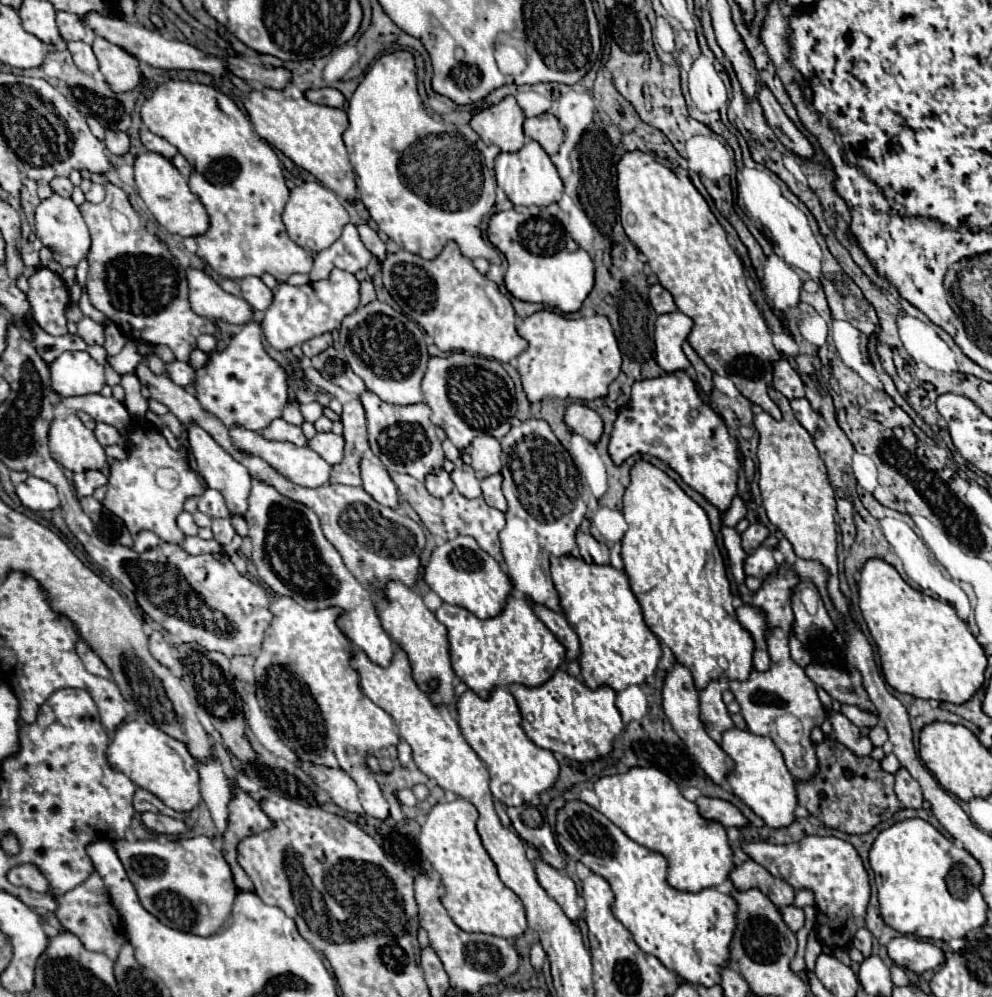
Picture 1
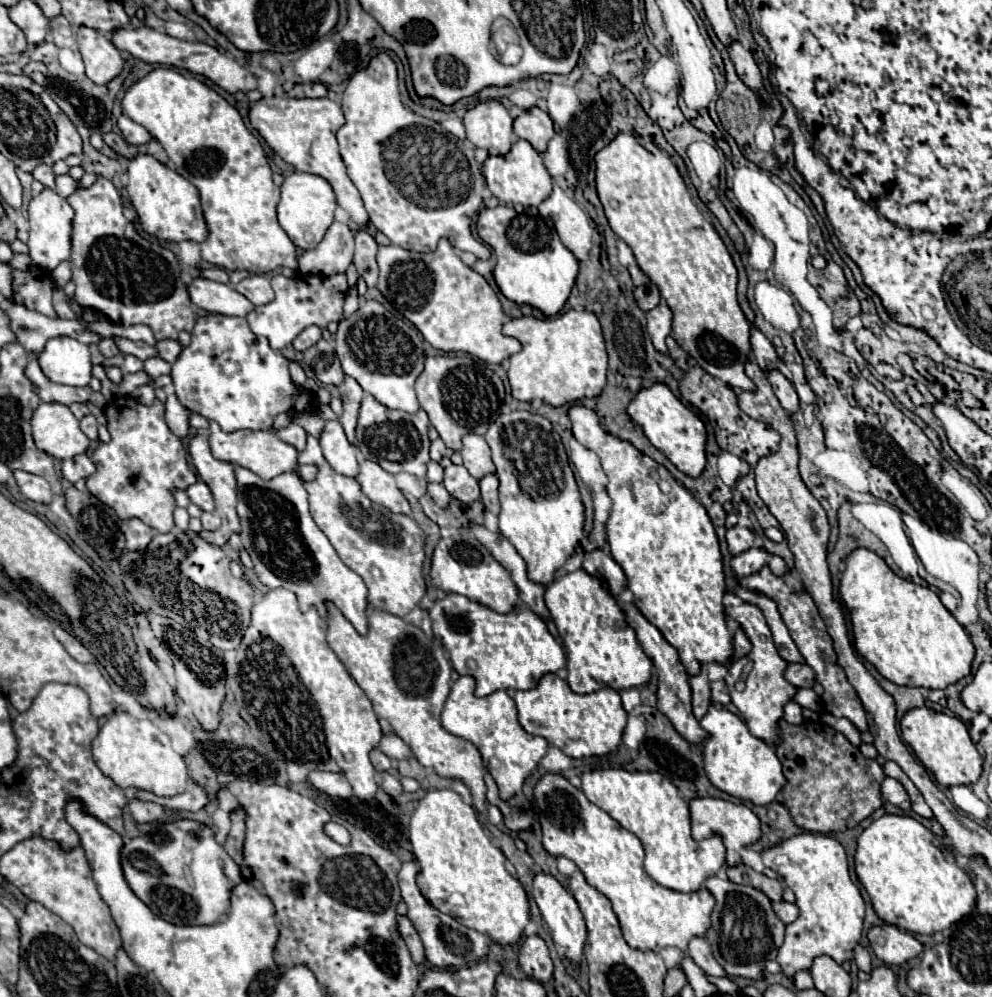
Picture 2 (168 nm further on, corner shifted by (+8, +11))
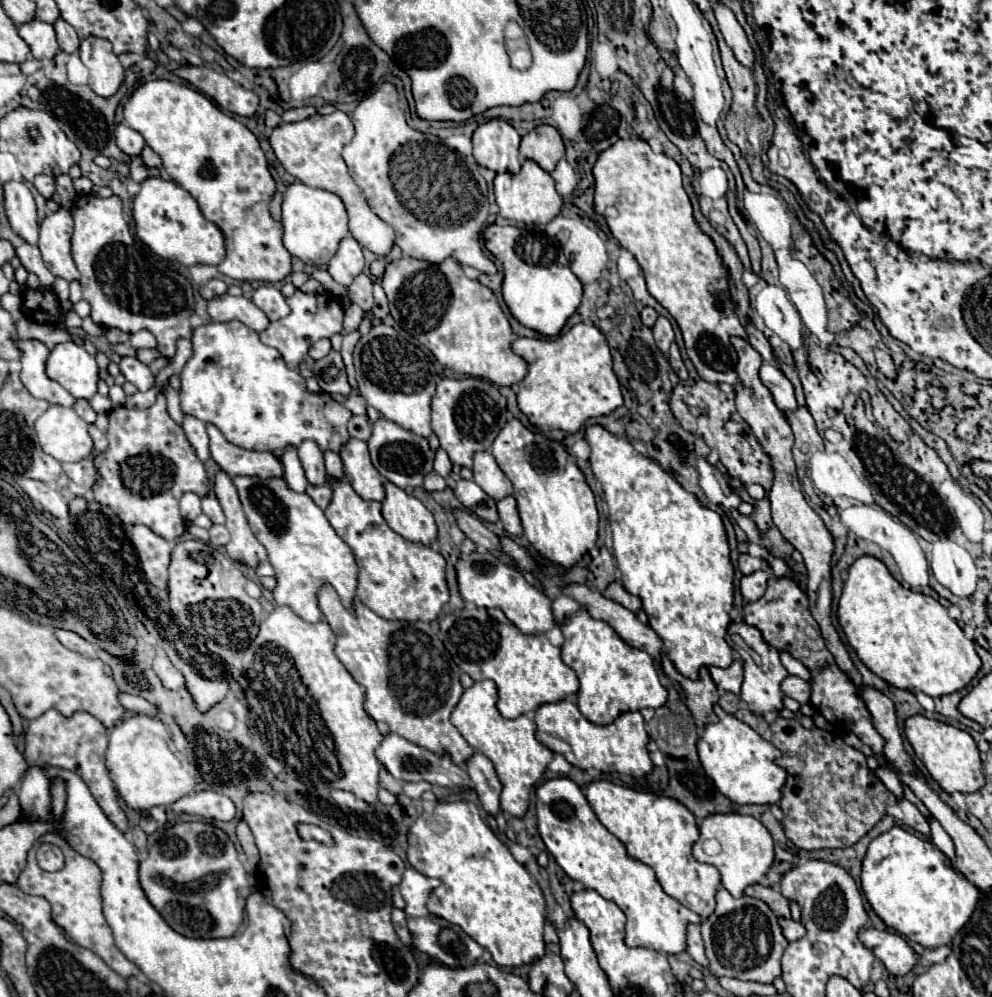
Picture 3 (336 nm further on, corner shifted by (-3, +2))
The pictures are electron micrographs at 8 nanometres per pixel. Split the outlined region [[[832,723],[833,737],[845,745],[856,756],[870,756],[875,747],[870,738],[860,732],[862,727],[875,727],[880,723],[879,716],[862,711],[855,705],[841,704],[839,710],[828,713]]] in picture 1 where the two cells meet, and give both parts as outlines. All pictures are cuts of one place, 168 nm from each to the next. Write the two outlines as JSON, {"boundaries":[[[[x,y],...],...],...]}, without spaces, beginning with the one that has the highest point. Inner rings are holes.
{"boundaries":[[[[841,704],[839,705],[839,710],[849,721],[852,721],[859,728],[872,728],[880,723],[879,716],[862,711],[859,707],[855,707],[855,705]]],[[[833,710],[828,713],[832,723],[833,737],[845,745],[849,751],[856,756],[870,756],[875,747],[870,738],[860,732],[860,728],[849,721],[840,710]]]]}

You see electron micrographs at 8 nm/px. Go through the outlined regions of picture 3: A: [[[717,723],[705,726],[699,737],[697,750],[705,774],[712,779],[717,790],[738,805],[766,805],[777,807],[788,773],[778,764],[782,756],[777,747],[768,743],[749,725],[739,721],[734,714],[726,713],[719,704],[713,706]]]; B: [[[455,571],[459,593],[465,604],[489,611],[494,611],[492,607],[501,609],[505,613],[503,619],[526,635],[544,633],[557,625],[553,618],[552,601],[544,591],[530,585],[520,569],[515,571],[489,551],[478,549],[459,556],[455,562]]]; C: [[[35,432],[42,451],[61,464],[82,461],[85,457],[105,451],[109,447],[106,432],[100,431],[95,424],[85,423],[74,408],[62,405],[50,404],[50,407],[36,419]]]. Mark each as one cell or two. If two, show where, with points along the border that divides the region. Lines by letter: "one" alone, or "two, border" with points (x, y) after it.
A: one
B: one
C: two, border (88, 424), (87, 431), (95, 452)

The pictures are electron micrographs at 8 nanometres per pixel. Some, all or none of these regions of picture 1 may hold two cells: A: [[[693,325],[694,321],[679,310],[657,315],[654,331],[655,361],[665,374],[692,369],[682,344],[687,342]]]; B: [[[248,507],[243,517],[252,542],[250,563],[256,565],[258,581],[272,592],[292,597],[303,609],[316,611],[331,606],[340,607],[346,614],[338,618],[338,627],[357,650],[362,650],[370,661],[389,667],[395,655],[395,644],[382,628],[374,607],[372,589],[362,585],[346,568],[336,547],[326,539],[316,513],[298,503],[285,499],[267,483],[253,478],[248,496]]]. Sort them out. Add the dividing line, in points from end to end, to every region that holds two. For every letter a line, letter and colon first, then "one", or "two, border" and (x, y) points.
A: one
B: one

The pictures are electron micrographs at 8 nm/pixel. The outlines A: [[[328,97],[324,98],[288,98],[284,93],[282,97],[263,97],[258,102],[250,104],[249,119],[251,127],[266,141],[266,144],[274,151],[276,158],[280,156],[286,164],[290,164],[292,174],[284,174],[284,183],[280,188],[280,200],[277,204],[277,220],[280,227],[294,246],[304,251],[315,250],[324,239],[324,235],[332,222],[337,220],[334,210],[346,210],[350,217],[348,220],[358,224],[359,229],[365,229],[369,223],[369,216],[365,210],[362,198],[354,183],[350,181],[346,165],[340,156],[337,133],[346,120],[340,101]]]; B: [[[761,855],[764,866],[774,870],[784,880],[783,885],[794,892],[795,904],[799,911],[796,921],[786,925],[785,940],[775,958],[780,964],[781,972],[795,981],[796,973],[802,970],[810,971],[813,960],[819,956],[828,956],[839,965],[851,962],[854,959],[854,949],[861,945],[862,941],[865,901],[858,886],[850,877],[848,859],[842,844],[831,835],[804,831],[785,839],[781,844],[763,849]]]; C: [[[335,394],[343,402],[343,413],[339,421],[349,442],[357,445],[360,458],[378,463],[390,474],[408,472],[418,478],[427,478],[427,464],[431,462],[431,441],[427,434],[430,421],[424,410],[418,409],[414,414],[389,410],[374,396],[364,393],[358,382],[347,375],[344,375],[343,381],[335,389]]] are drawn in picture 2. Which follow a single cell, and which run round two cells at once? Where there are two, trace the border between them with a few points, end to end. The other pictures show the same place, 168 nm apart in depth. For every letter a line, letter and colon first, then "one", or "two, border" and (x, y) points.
A: two, border (292, 170), (315, 173), (322, 177), (334, 192), (338, 208)
B: one
C: two, border (365, 393), (359, 405), (354, 431), (356, 443)

